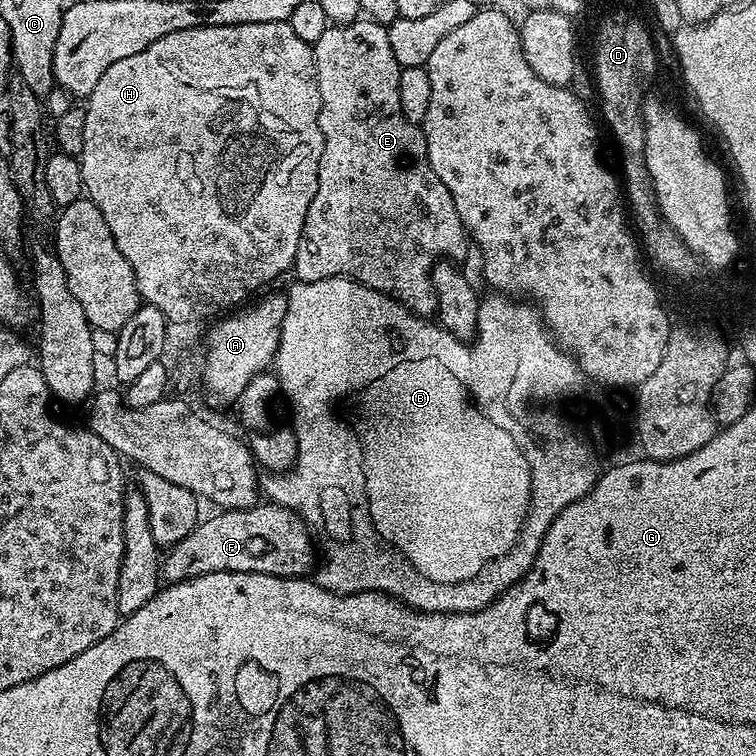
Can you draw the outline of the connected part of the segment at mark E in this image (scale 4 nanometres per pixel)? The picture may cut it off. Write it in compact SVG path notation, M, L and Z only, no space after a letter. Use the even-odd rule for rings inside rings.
M357 18L349 24L332 24L322 38L314 45L314 66L318 78L318 94L320 95L320 129L324 135L324 149L318 166L318 190L314 194L314 202L310 202L310 210L306 210L306 222L302 226L302 234L296 251L294 273L297 281L312 285L319 280L333 278L351 278L361 284L369 284L379 292L395 293L395 288L404 288L408 280L429 279L434 261L441 255L440 248L448 248L451 244L460 244L466 240L464 223L458 218L458 210L454 210L454 198L450 198L450 190L442 186L442 178L434 174L426 154L426 138L421 125L412 124L402 114L402 102L398 102L398 78L401 66L394 58L394 50L390 50L390 38L387 27L376 20Z

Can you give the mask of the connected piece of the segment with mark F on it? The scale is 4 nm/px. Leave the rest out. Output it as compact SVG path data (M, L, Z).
M260 502L254 508L229 508L214 514L216 515L210 518L205 517L182 542L167 551L161 561L161 575L167 583L180 583L186 579L200 577L202 574L222 572L304 578L313 571L318 560L314 551L313 533L289 508L271 502Z

